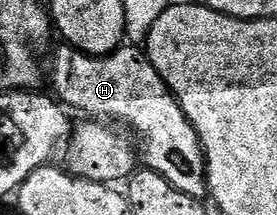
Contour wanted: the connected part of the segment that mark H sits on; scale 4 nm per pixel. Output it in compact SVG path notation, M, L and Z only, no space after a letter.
M69 43L63 46L54 61L53 90L62 103L96 119L127 122L144 139L145 168L168 179L184 195L205 198L208 184L202 141L145 52L138 47L119 47L105 57L94 57Z

